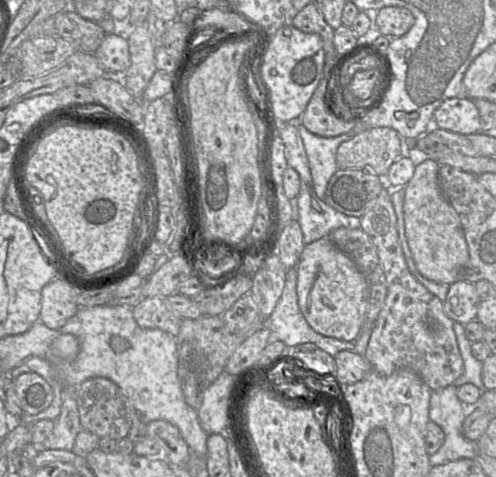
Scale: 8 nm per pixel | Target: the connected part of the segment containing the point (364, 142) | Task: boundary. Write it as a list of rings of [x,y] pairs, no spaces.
[[[375,127],[342,142],[336,152],[338,169],[371,170],[385,176],[401,154],[401,135],[390,127]]]

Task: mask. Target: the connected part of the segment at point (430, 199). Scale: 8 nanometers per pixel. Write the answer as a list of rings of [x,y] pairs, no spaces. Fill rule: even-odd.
[[[426,159],[415,166],[412,178],[404,186],[404,228],[420,274],[433,282],[451,285],[463,277],[469,251],[459,215],[439,187],[439,167],[432,159]]]

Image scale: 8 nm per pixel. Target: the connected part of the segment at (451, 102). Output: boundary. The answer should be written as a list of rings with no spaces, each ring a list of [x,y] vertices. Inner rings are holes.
[[[446,99],[435,111],[434,121],[439,128],[459,134],[475,134],[480,131],[480,114],[474,100]]]

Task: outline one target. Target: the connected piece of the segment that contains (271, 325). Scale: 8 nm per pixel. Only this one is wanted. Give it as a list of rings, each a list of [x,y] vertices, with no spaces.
[[[292,267],[286,272],[285,285],[272,314],[263,320],[263,328],[270,330],[267,344],[281,341],[294,347],[313,343],[332,357],[341,351],[354,351],[354,342],[326,337],[311,328],[299,309],[296,286],[297,268]]]

